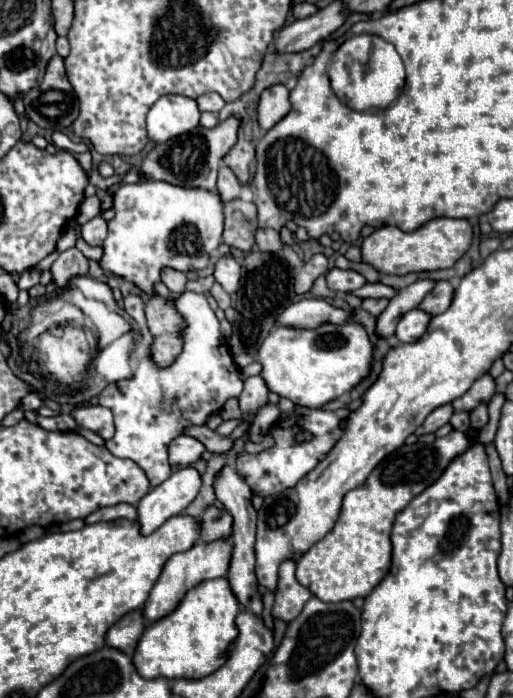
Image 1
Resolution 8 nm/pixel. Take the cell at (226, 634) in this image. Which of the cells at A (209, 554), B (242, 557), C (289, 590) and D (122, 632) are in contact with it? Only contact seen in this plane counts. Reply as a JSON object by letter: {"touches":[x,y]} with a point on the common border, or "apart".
{"A":{"touches":[184,595]},"B":{"touches":[232,591]},"C":"apart","D":{"touches":[138,639]}}

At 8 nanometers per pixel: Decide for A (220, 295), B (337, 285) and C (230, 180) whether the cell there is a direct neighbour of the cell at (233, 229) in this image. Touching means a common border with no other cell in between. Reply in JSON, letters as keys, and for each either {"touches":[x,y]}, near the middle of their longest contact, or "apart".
{"A":"apart","B":"apart","C":{"touches":[232,199]}}

